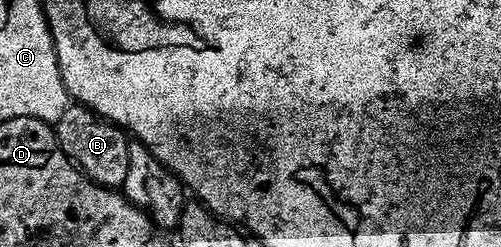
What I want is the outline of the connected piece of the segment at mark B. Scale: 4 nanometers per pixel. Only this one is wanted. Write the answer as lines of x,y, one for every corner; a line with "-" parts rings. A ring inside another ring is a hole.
77,102
67,104
53,129
58,147
82,175
103,188
121,189
124,178
128,178
128,150
131,145
123,129

